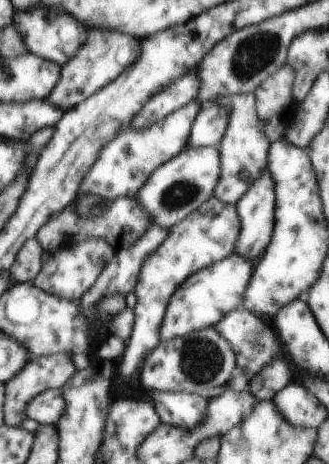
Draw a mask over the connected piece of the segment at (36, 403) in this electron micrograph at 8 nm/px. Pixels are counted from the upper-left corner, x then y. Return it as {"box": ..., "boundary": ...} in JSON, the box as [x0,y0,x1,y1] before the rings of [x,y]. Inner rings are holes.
{"box":[28,390,67,426],"boundary":[[[48,390],[41,396],[33,399],[28,406],[28,419],[39,422],[40,425],[58,426],[67,408],[64,391]]]}

